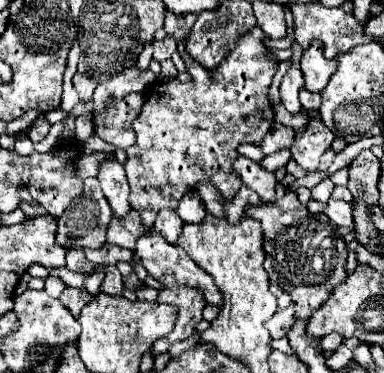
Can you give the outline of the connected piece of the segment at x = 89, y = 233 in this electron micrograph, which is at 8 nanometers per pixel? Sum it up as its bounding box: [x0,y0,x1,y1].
[56,178,112,250]

